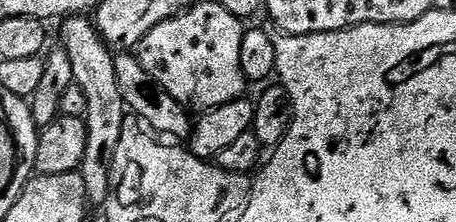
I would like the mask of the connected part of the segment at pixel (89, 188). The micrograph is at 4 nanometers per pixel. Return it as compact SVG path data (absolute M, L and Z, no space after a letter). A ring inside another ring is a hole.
M71 16L70 19L61 21L60 28L60 47L72 61L74 82L80 86L86 103L84 119L88 146L84 149L84 162L80 169L86 187L86 198L91 205L102 206L109 194L110 171L116 157L120 132L128 115L128 109L120 94L120 86L116 86L115 53L103 44L102 36L86 16Z

